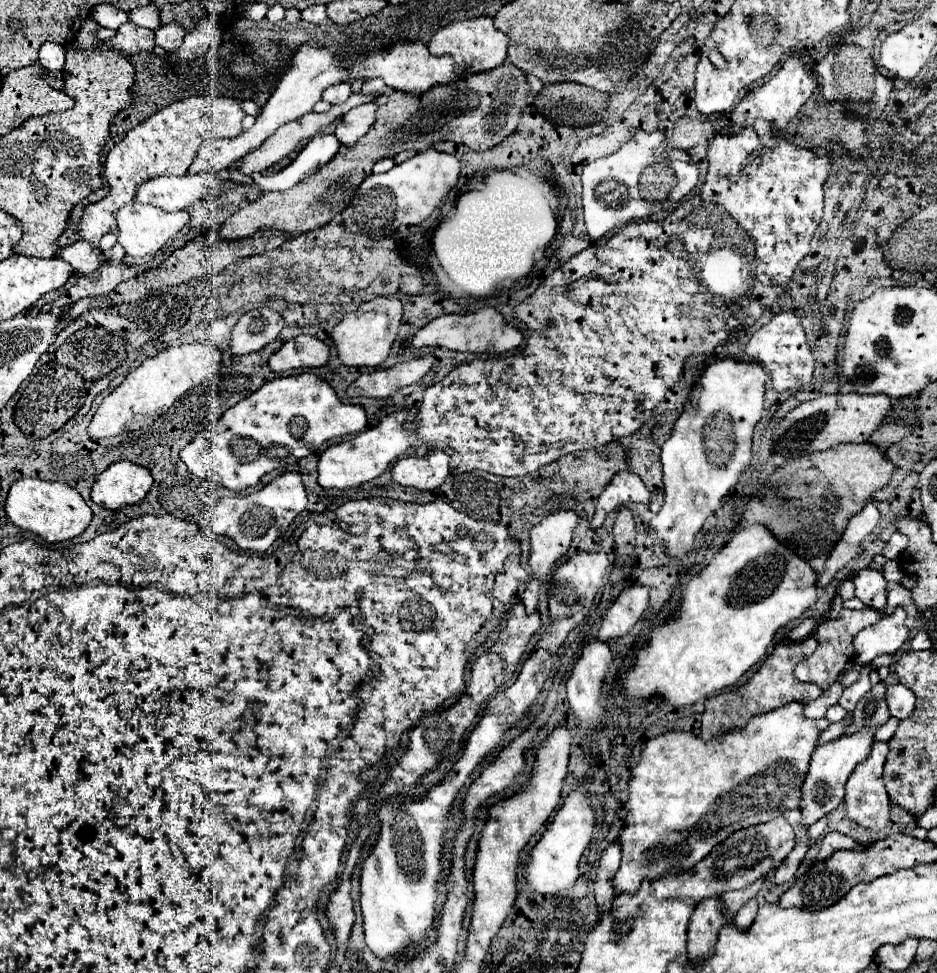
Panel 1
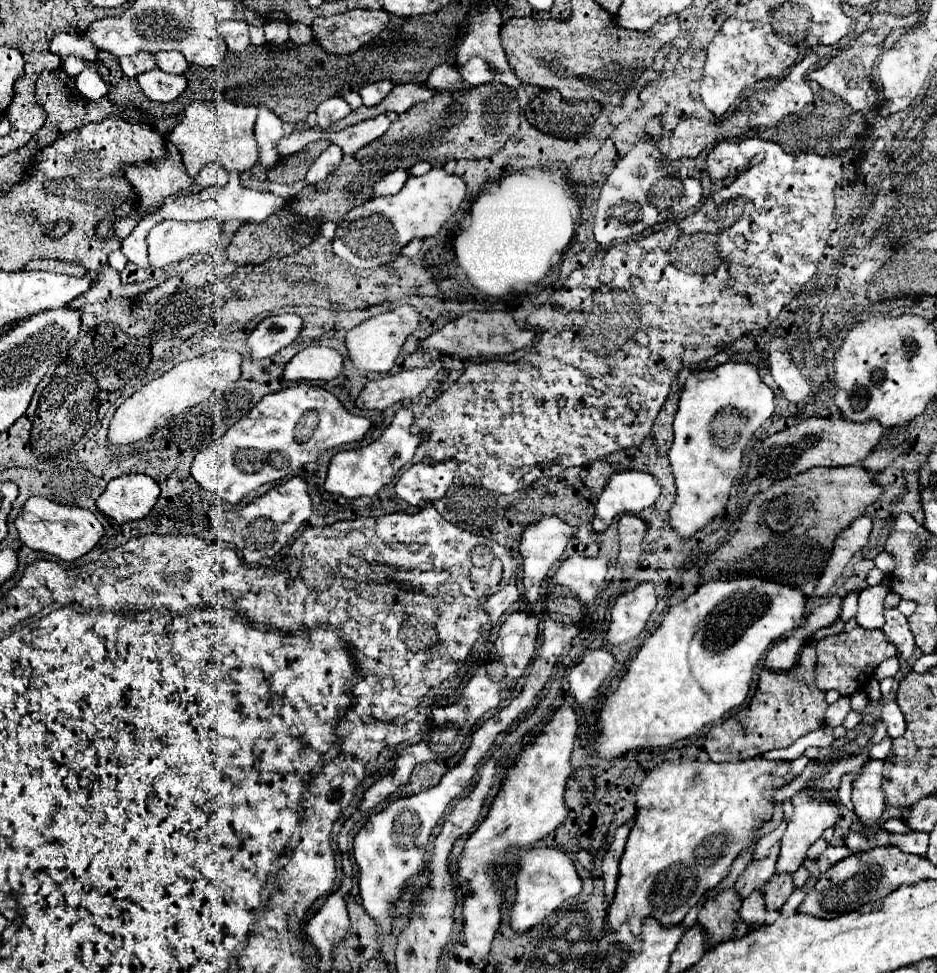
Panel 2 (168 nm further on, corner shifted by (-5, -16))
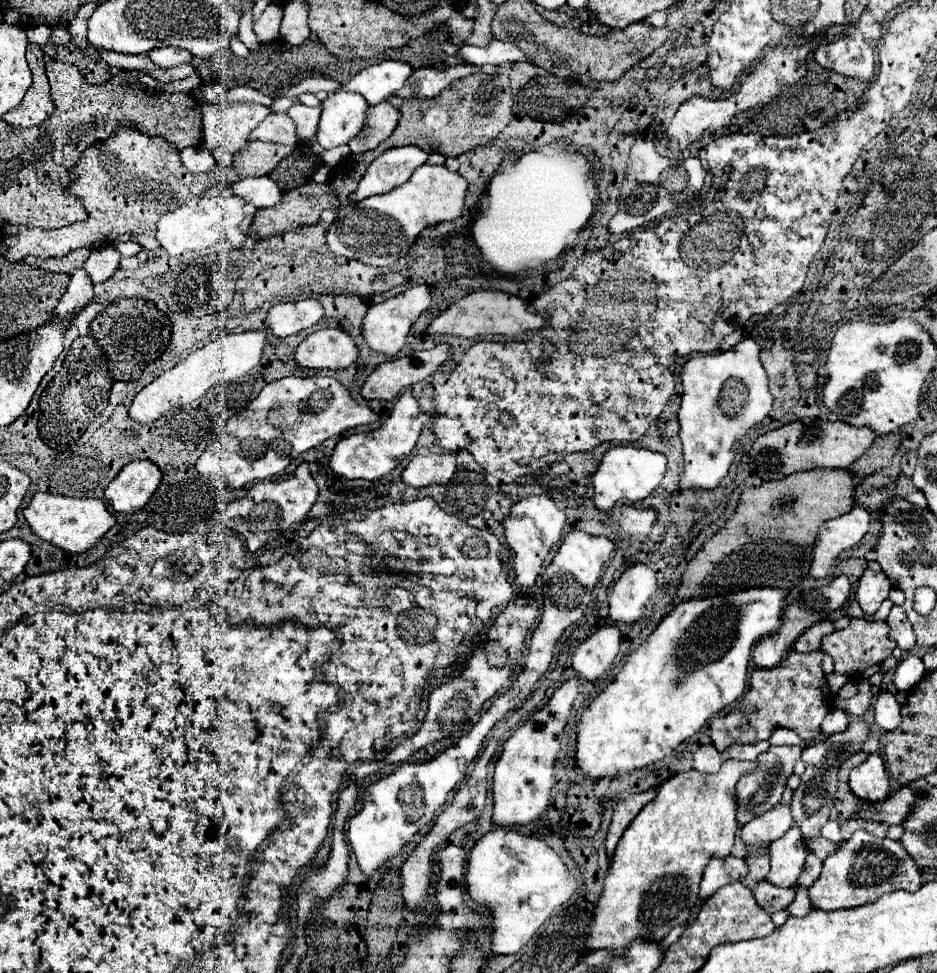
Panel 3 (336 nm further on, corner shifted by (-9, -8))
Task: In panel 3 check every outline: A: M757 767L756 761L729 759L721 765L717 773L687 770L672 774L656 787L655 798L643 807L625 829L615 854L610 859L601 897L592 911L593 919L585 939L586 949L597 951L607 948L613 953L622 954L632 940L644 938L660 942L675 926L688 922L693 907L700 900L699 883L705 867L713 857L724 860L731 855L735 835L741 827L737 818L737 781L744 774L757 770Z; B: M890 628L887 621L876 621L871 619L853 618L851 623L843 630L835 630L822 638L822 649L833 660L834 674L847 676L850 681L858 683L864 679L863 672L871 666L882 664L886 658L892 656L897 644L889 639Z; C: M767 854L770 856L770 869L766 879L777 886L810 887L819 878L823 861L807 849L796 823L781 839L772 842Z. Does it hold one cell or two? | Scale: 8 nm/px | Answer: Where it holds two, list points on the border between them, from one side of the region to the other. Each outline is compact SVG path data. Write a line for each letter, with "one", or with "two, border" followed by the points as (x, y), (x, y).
A: one
B: one
C: two, border (808, 849), (805, 855), (805, 863), (796, 879), (796, 884)

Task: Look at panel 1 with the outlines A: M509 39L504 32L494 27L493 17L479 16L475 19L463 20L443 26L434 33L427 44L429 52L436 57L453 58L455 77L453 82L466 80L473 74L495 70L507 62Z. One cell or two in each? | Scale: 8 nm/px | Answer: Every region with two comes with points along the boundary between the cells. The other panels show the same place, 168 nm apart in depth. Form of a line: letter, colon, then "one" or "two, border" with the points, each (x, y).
A: one

